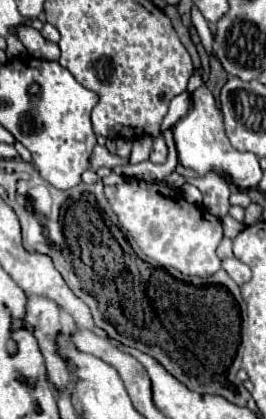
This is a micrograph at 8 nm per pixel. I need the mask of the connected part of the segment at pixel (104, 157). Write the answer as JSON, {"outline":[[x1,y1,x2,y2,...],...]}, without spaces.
{"outline":[[95,145,93,155,91,155,91,167,93,169,99,169,99,167,111,167,113,169,117,165,121,165,121,159,117,155,111,155,107,151,107,147,103,147,103,145]]}

